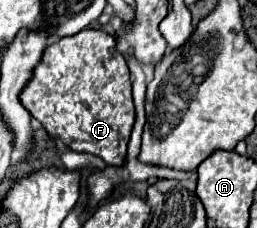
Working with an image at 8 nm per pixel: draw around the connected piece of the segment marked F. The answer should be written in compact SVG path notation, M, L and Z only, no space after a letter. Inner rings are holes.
M96 28L52 42L20 100L50 138L60 138L70 150L100 156L106 164L118 168L134 126L134 104L126 60L114 46L116 40Z

